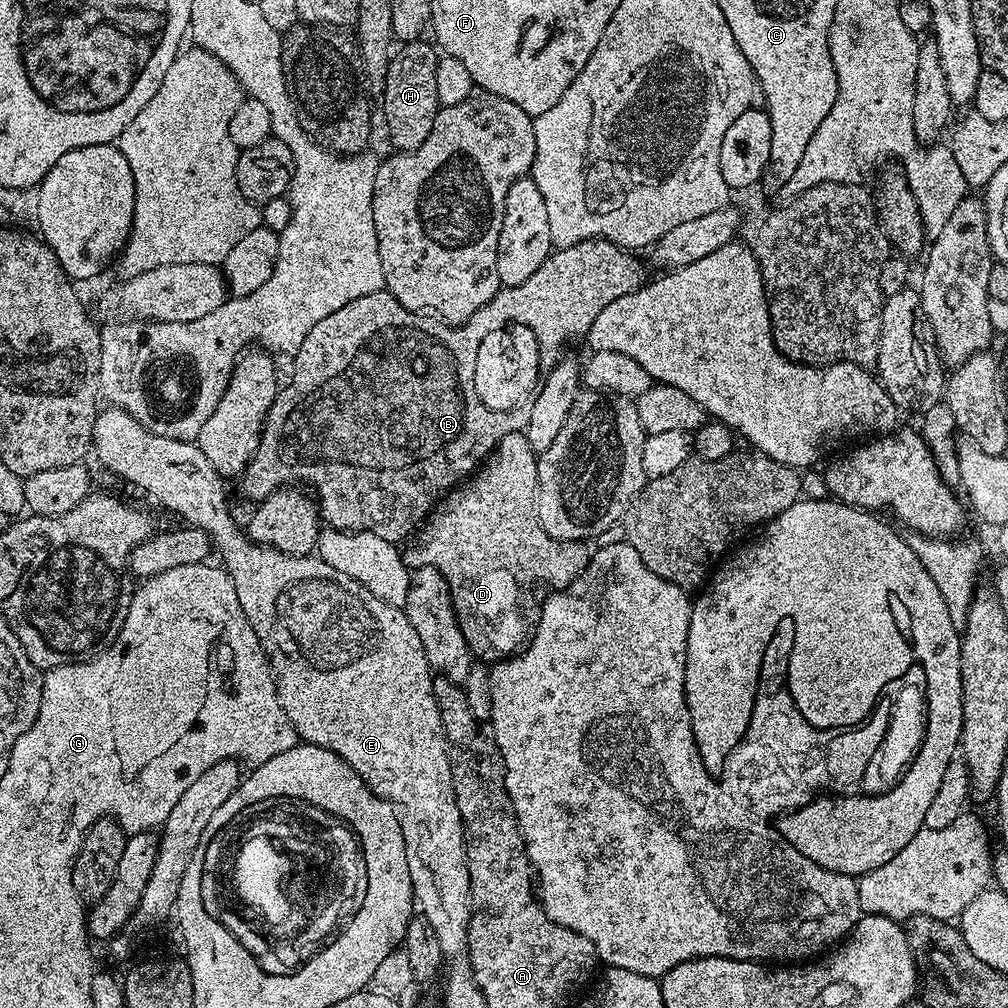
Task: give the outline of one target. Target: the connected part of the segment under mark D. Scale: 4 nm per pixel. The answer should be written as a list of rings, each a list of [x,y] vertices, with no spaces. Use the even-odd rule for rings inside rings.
[[[523,432],[506,434],[506,438],[497,442],[496,449],[488,453],[475,472],[443,498],[437,499],[418,531],[402,548],[404,565],[408,570],[433,568],[448,581],[453,614],[469,653],[476,658],[484,658],[480,656],[488,656],[491,652],[512,654],[525,643],[524,616],[516,605],[516,576],[533,576],[549,584],[549,589],[559,590],[574,582],[574,578],[578,578],[588,565],[590,548],[585,541],[554,539],[546,534],[536,516],[537,459],[538,453],[532,449]]]

